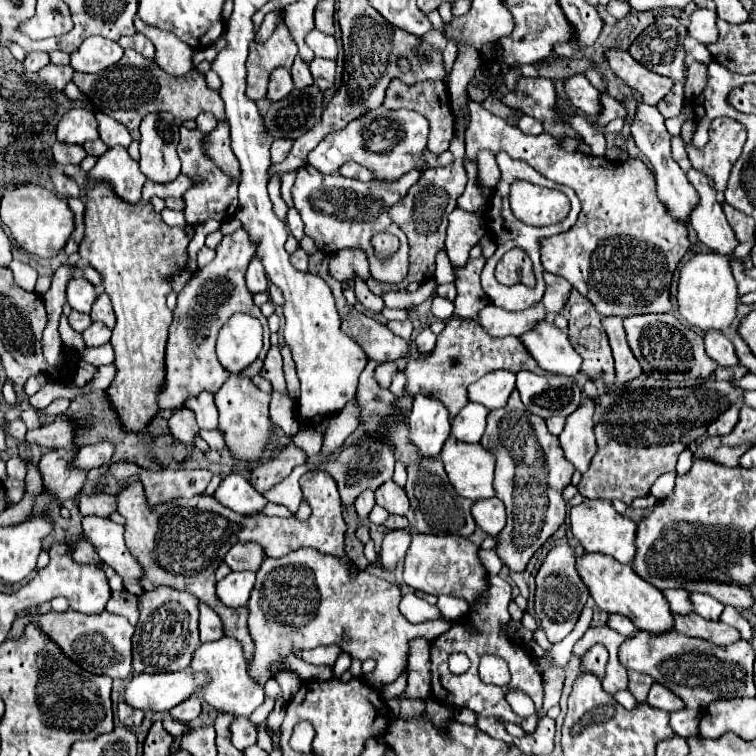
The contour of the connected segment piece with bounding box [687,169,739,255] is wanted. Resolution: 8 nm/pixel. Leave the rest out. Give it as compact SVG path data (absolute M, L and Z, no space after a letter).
M689 169L687 179L699 195L699 203L691 211L691 225L697 231L697 237L709 249L721 255L731 255L739 243L733 237L733 229L729 227L725 213L715 199L717 189L713 179L697 169Z

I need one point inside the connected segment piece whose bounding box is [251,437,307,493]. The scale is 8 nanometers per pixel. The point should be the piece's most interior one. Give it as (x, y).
(265, 475)

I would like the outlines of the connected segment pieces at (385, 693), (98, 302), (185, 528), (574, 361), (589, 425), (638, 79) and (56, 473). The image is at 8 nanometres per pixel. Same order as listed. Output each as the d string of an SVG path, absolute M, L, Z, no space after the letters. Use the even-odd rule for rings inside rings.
M404 671L393 683L388 684L381 691L381 697L387 703L393 697L401 694L406 688L407 671Z
M101 293L101 295L95 299L89 315L91 315L93 321L101 321L101 323L105 323L109 329L113 329L113 325L115 325L115 313L113 313L113 307L111 307L111 301L109 301L109 295L107 295L107 293Z
M305 473L301 477L303 497L309 501L313 513L305 521L297 519L281 519L281 517L265 517L265 515L239 515L221 505L213 495L199 493L191 499L173 499L169 503L159 503L149 507L147 495L141 481L133 481L127 487L121 487L115 495L117 513L125 517L125 544L129 551L141 563L143 578L142 587L171 587L183 589L197 599L205 601L211 609L221 615L223 629L227 637L233 637L241 643L247 665L253 663L255 643L249 635L247 617L249 609L229 609L221 603L215 593L215 569L223 561L225 553L237 541L253 541L263 547L263 551L271 557L285 557L287 553L313 547L321 553L329 553L335 557L347 557L345 553L345 531L347 525L341 515L341 499L337 493L337 485L333 477L327 473Z
M539 321L533 329L519 335L519 339L545 371L575 375L581 367L581 357L571 347L567 333L557 329L553 323Z
M587 399L573 415L567 417L565 429L559 435L565 457L581 473L587 471L587 467L597 451L597 443L595 443L595 435L593 435L593 427L595 427L593 411L595 411L595 405L593 405L593 401Z
M605 49L603 55L613 73L623 79L631 89L637 89L643 95L643 101L649 105L657 105L673 87L673 81L669 77L661 77L645 69L627 51Z
M59 449L59 451L47 451L41 461L39 461L39 471L43 477L43 489L47 495L51 495L59 505L65 503L67 499L75 497L83 483L87 473L69 473L67 471L67 463L69 457L73 457L73 453L77 451L67 451L67 449Z

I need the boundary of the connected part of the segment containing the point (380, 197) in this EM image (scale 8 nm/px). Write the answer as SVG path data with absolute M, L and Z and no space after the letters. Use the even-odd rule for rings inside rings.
M305 165L303 169L297 171L297 179L293 185L293 199L295 199L295 209L301 213L301 219L305 223L305 235L309 235L315 241L315 247L325 253L337 253L343 249L363 249L369 265L371 265L371 277L379 283L401 283L409 271L409 245L403 233L399 233L397 225L389 217L389 209L397 205L411 189L421 179L419 171L409 171L401 181L397 183L385 183L385 181L357 181L357 179L347 179L341 177L339 173L325 175L317 171L313 165ZM379 231L387 231L399 237L399 253L393 255L389 261L379 261L373 253L371 247L371 237Z

